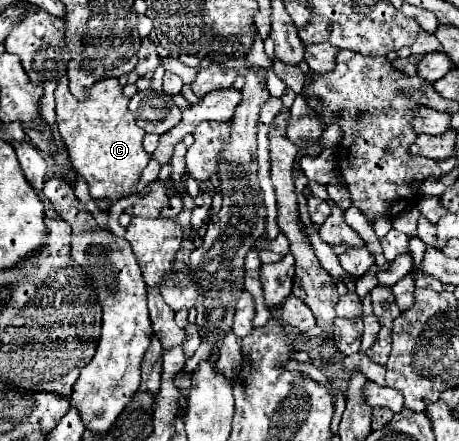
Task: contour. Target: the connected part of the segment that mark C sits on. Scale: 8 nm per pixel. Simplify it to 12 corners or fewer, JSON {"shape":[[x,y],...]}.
{"shape":[[117,78],[87,100],[55,90],[56,123],[93,200],[117,202],[149,164]]}

